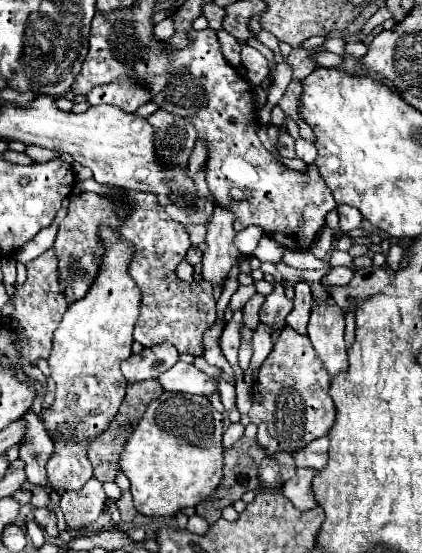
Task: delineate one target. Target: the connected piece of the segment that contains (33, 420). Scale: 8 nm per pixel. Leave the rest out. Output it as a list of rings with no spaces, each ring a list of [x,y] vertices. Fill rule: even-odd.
[[[28,409],[28,413],[22,415],[22,421],[26,425],[26,431],[18,445],[20,445],[20,461],[26,463],[24,467],[26,479],[36,485],[48,485],[44,465],[50,459],[52,449],[54,449],[52,439],[44,431],[40,417],[32,409]]]

